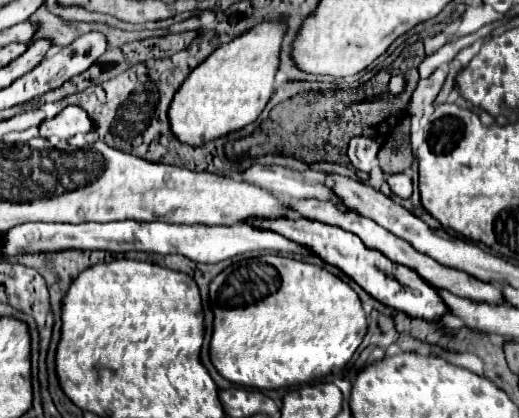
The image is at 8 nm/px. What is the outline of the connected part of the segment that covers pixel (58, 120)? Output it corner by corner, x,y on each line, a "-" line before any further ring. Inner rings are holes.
66,106
58,116
52,120
44,120
40,126
40,136
42,138
72,138
78,132
86,134
94,128
94,120
88,116
88,112
82,106

